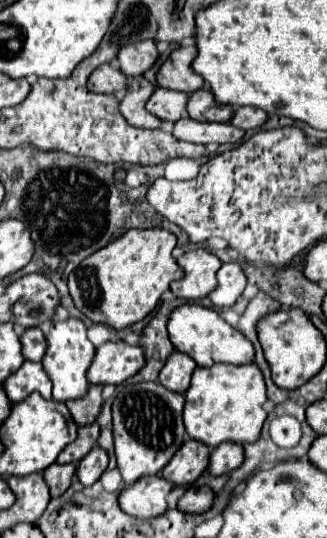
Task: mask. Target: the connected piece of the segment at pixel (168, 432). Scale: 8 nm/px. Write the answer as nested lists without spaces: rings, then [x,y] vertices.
[[[156,381],[126,385],[118,391],[112,403],[112,433],[118,471],[126,485],[132,485],[144,475],[158,475],[184,443],[186,431],[182,423],[182,409],[184,397],[172,393]]]

